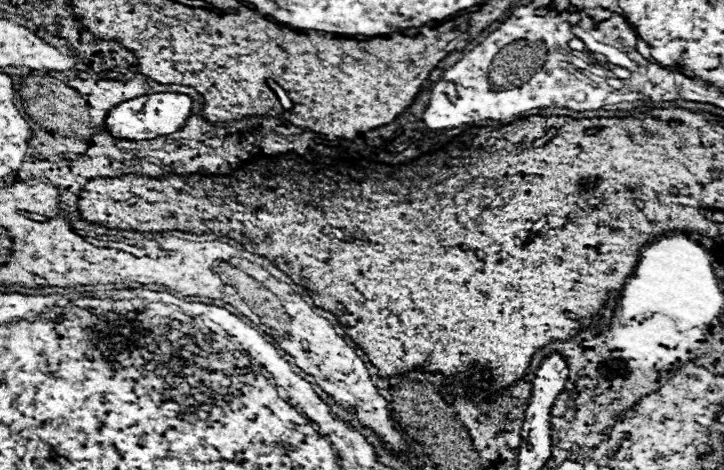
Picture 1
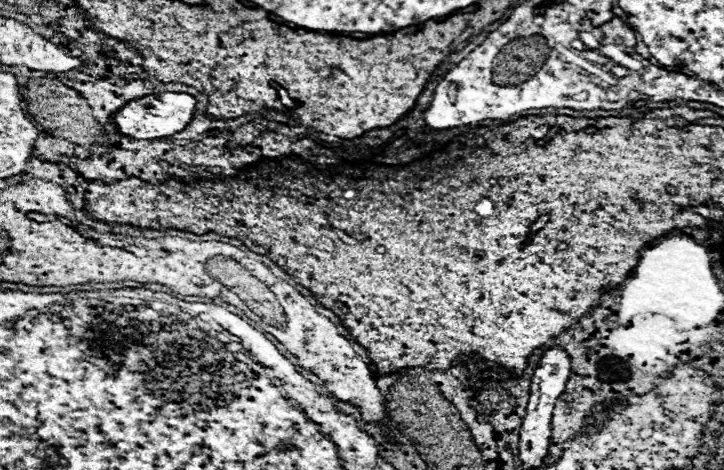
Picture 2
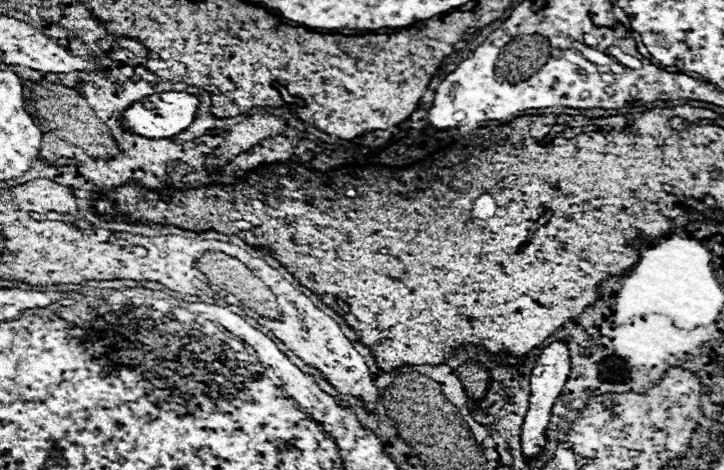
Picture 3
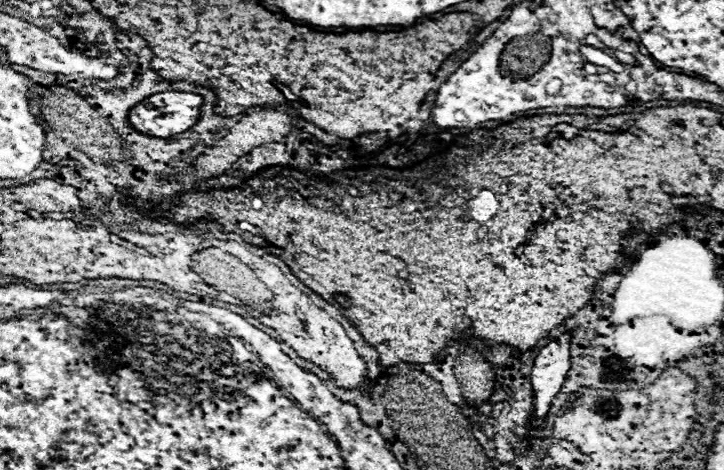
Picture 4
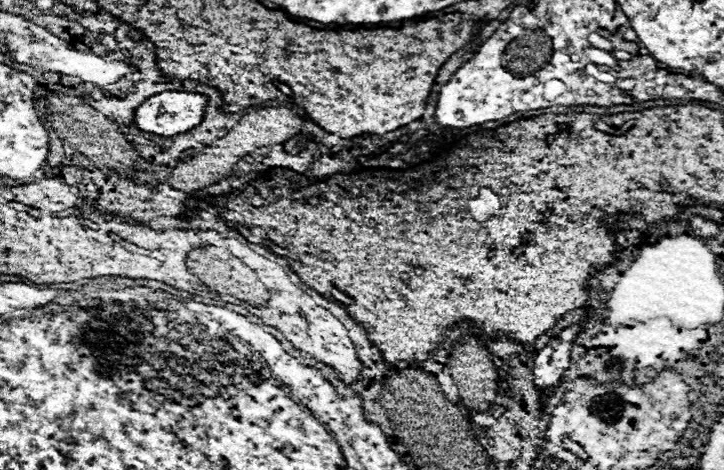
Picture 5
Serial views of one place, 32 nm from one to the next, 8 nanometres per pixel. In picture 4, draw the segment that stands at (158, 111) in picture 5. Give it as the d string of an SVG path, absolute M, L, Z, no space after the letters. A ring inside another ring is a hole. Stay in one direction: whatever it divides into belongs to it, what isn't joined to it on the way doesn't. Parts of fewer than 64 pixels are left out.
M160 92L144 98L128 112L128 122L140 134L168 138L186 132L200 114L202 96L190 92Z

